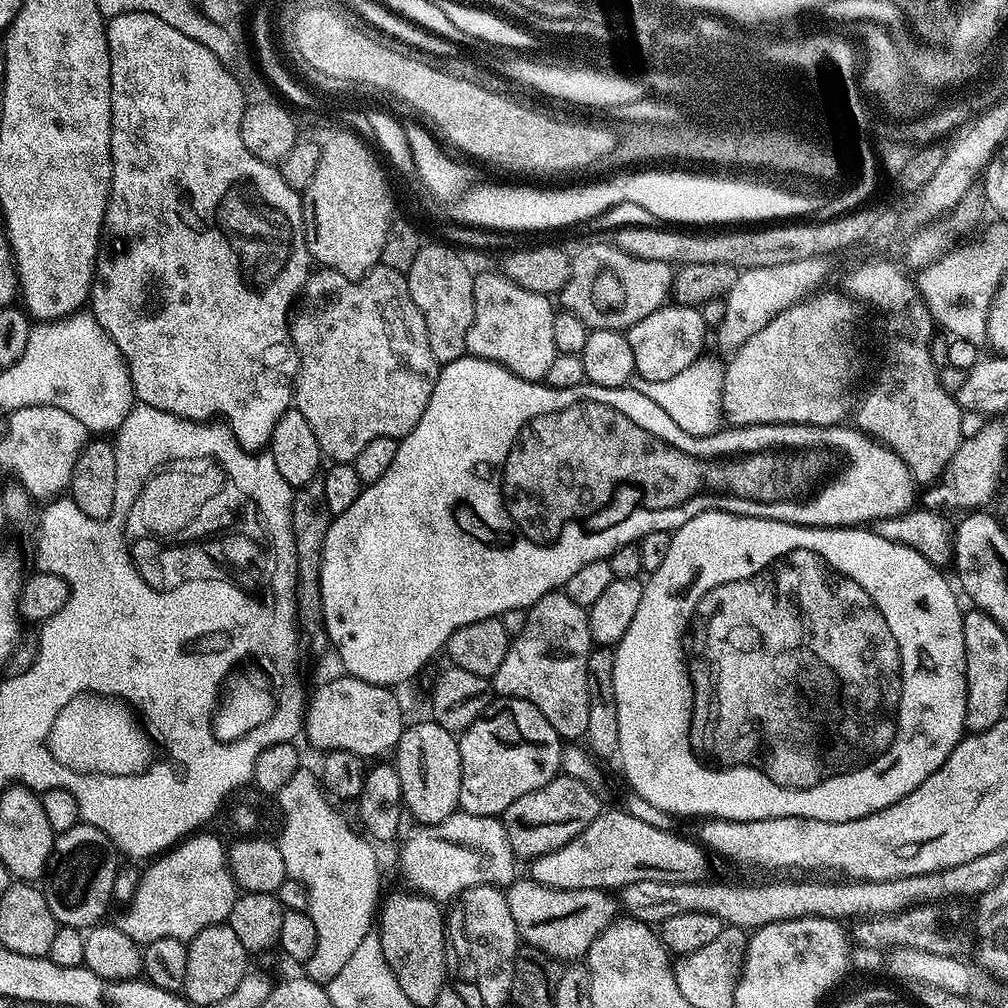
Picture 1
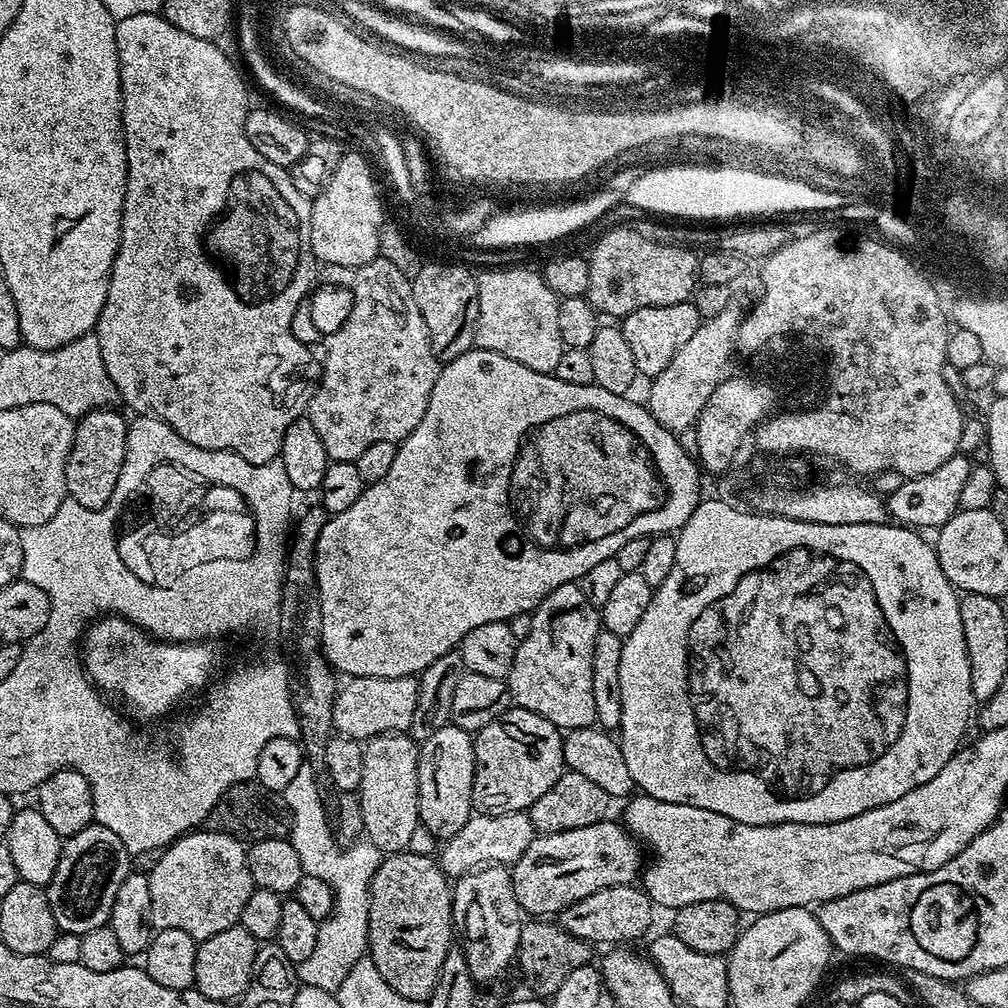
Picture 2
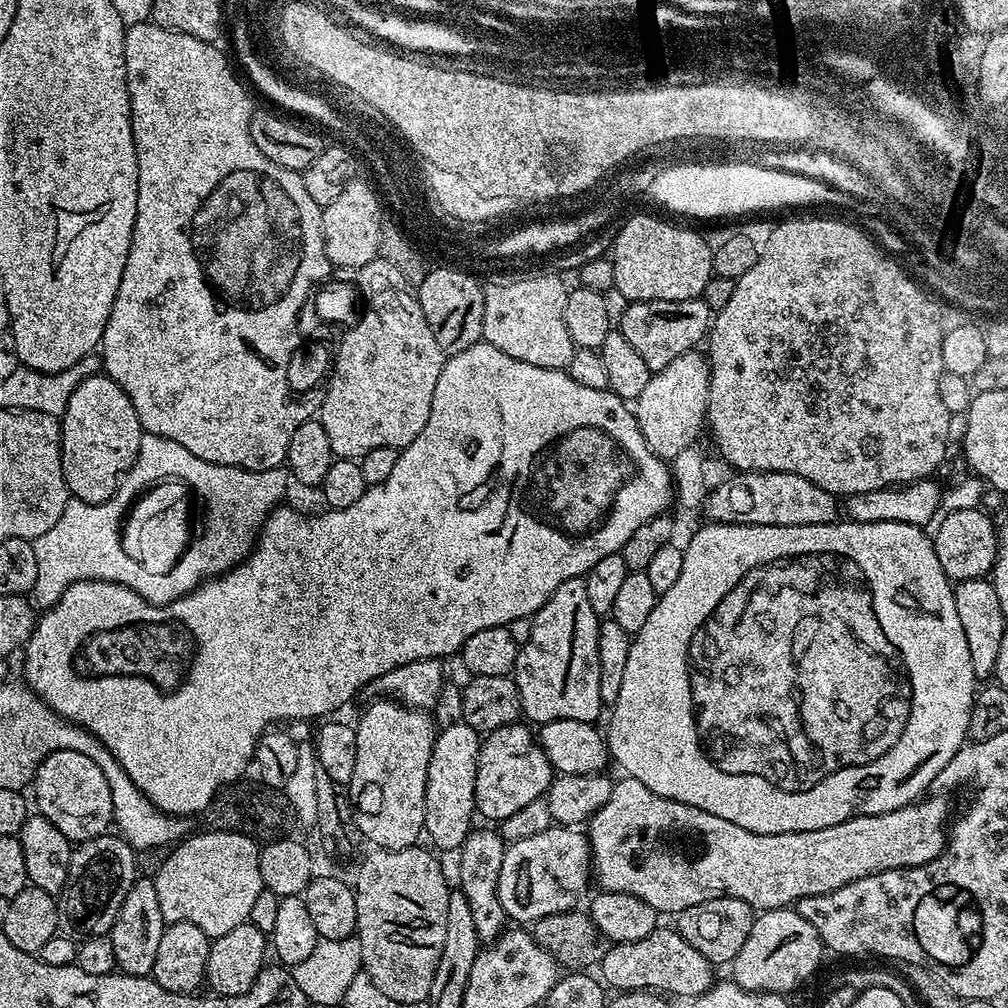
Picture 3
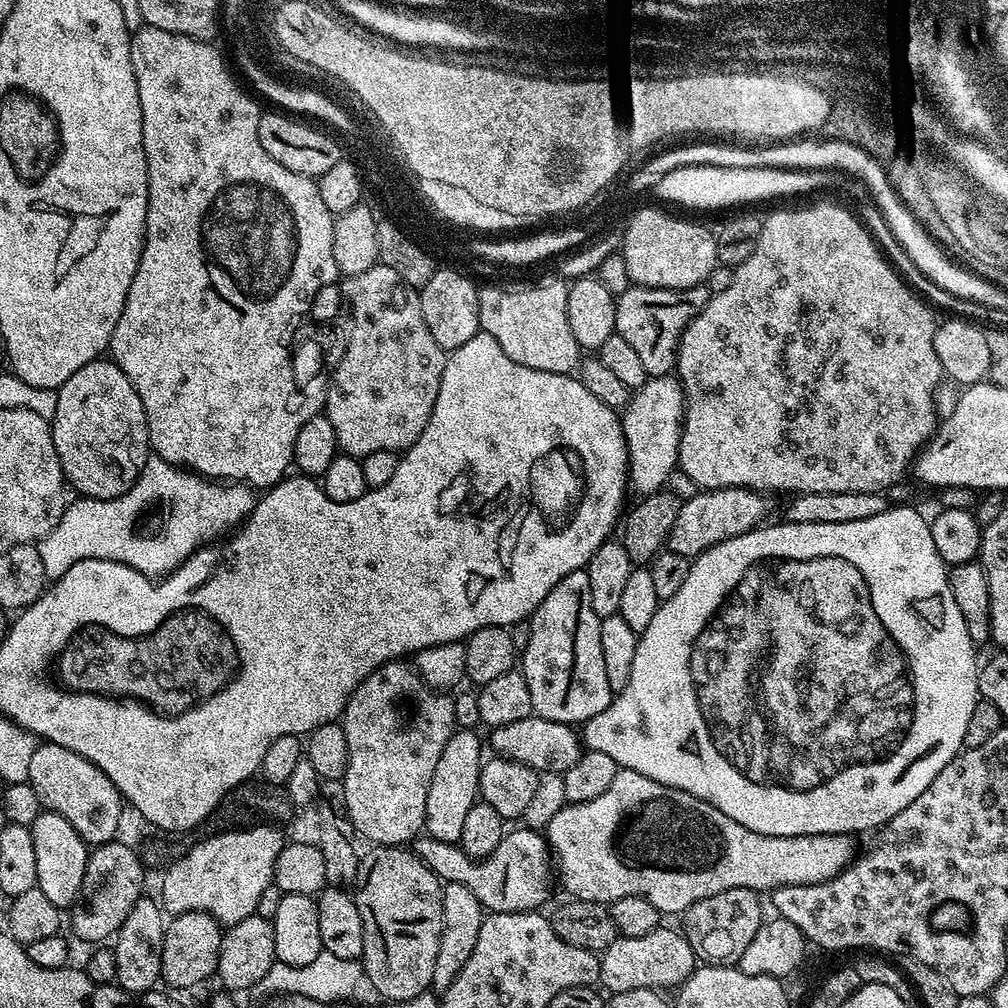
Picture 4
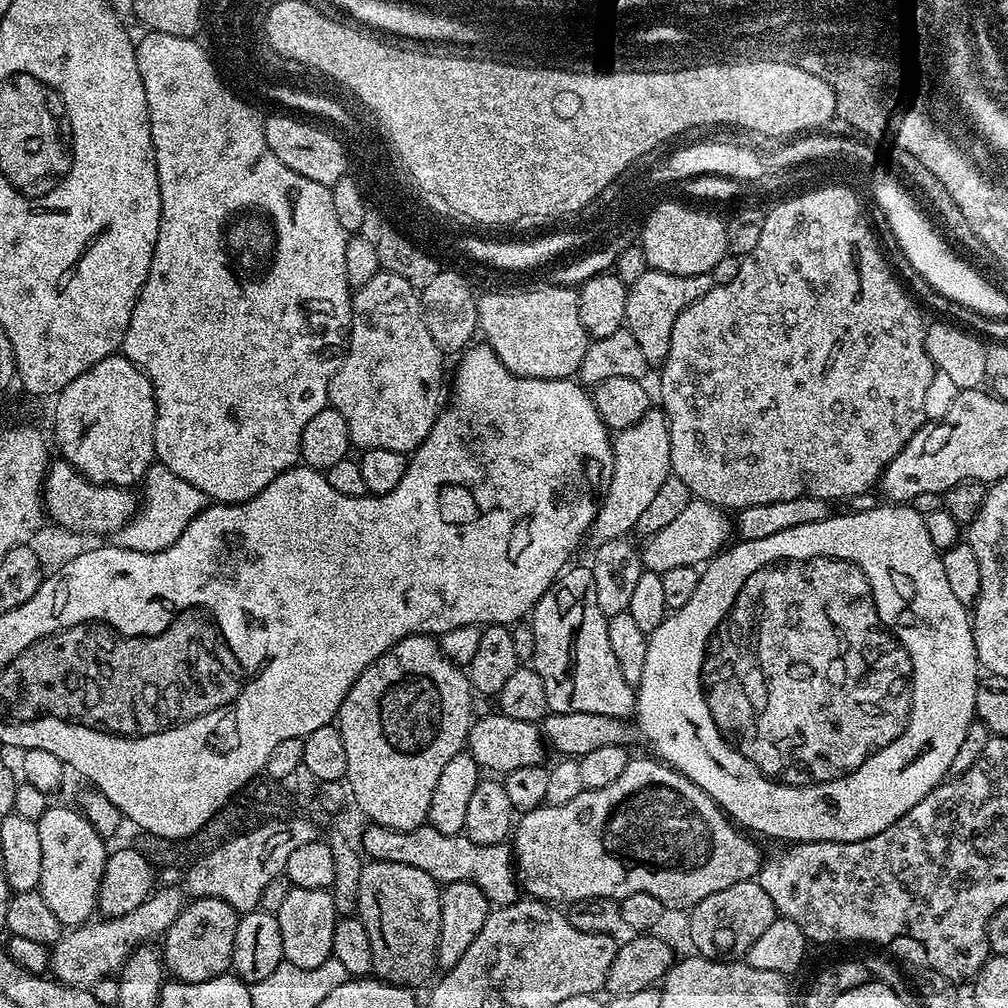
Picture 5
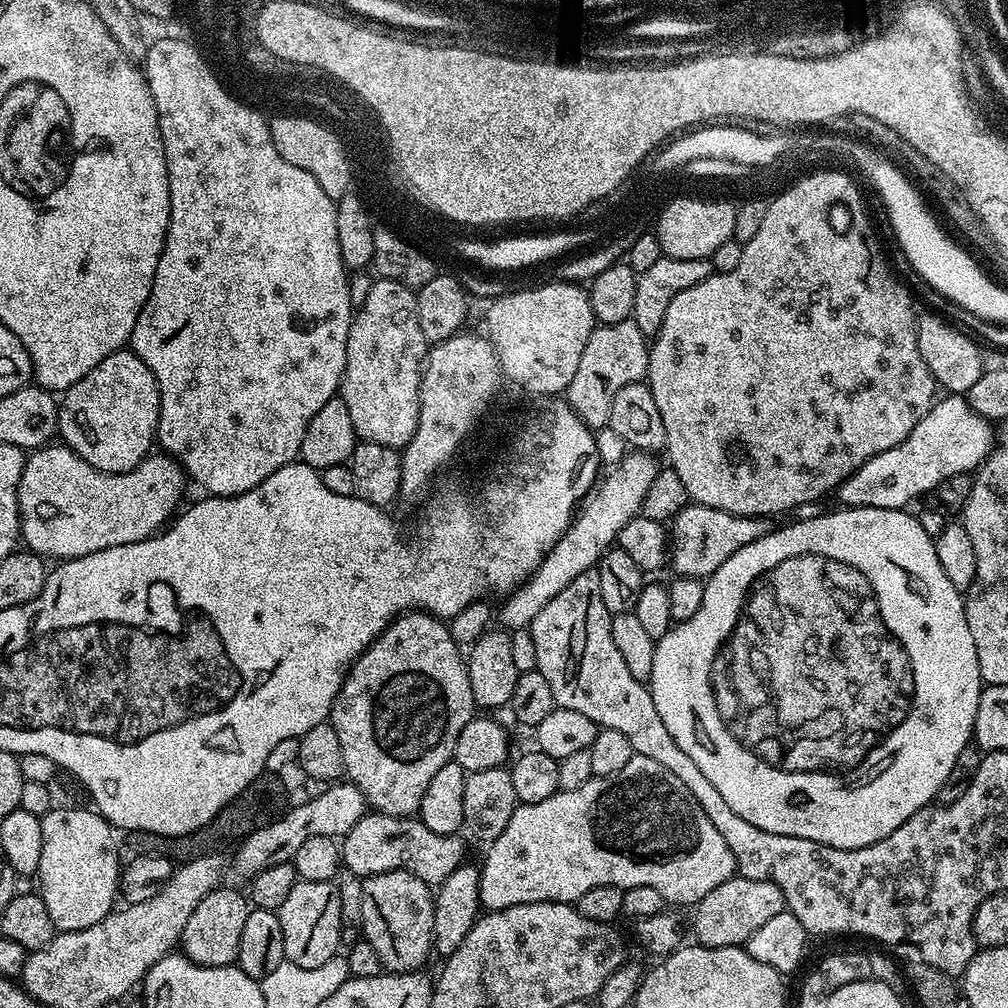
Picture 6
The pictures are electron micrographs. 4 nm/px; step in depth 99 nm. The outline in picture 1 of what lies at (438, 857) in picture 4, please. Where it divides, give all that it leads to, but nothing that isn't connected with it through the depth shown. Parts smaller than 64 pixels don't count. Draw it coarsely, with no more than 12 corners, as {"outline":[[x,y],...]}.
{"outline":[[601,811],[531,861],[547,888],[705,879],[705,849]]}

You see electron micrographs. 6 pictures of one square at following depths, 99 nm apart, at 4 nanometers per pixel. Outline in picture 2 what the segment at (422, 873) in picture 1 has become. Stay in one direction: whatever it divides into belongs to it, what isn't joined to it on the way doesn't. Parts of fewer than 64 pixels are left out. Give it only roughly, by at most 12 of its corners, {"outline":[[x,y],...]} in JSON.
{"outline":[[527,812],[473,814],[439,845],[449,878],[511,866],[533,838]]}

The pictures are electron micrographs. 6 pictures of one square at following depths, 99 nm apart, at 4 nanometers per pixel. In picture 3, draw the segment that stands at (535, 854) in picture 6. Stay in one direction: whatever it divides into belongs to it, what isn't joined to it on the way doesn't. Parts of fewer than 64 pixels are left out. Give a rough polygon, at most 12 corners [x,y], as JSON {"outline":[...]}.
{"outline":[[632,776],[586,825],[594,880],[658,914],[795,906],[923,866],[947,799],[758,834]]}

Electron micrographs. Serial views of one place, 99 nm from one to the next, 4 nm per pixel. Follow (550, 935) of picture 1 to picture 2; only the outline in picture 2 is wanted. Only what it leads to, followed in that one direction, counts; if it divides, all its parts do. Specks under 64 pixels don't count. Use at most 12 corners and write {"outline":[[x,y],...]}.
{"outline":[[635,883],[600,888],[559,913],[590,945],[649,935],[652,899]]}

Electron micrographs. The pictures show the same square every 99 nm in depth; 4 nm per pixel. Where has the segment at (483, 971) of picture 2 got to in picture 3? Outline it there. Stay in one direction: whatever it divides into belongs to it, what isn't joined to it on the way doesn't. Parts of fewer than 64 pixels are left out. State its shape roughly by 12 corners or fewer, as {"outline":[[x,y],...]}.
{"outline":[[473,827],[458,850],[459,891],[481,942],[506,928],[498,876],[506,841]]}

